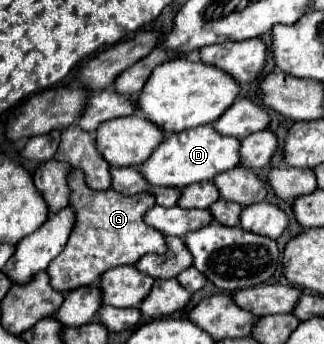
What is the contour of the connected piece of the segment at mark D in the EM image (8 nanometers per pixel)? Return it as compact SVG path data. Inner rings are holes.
M197 126L191 130L183 130L179 134L171 134L165 138L151 158L139 166L141 174L153 184L153 186L175 186L175 188L185 188L195 182L203 180L213 180L217 174L227 172L235 168L241 162L239 156L239 146L241 142L233 136L221 136L213 126Z

